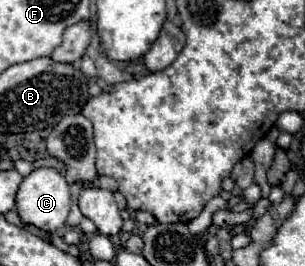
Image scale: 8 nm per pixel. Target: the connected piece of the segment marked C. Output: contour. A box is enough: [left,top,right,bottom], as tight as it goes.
[16,168,72,232]

